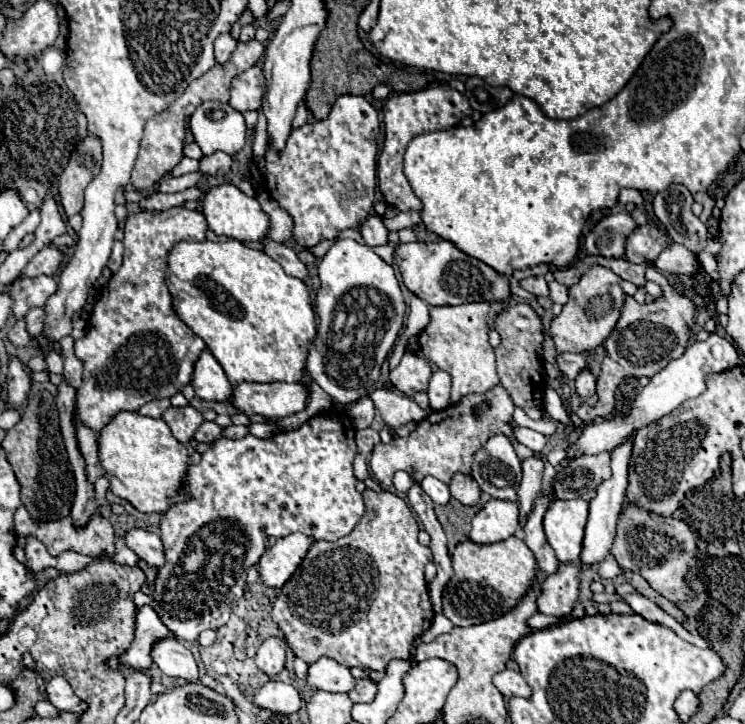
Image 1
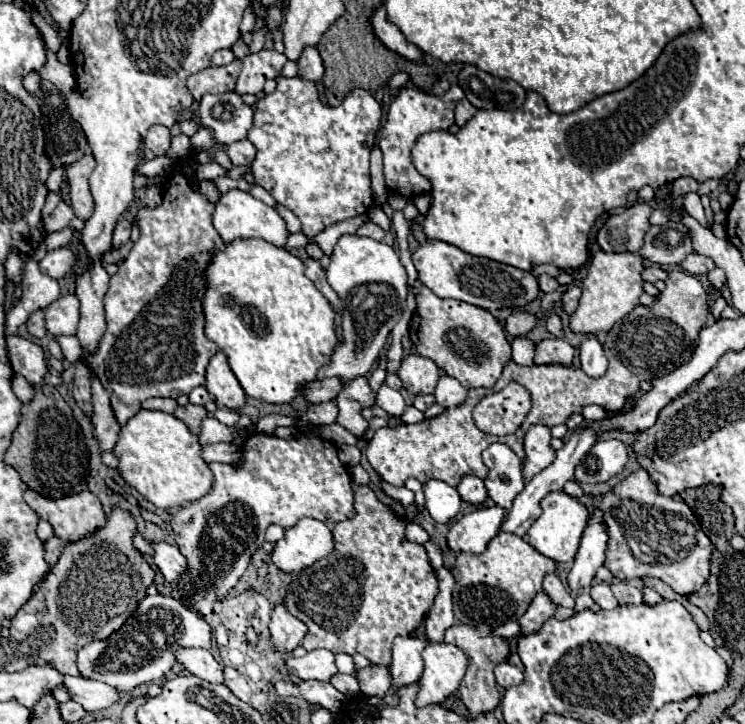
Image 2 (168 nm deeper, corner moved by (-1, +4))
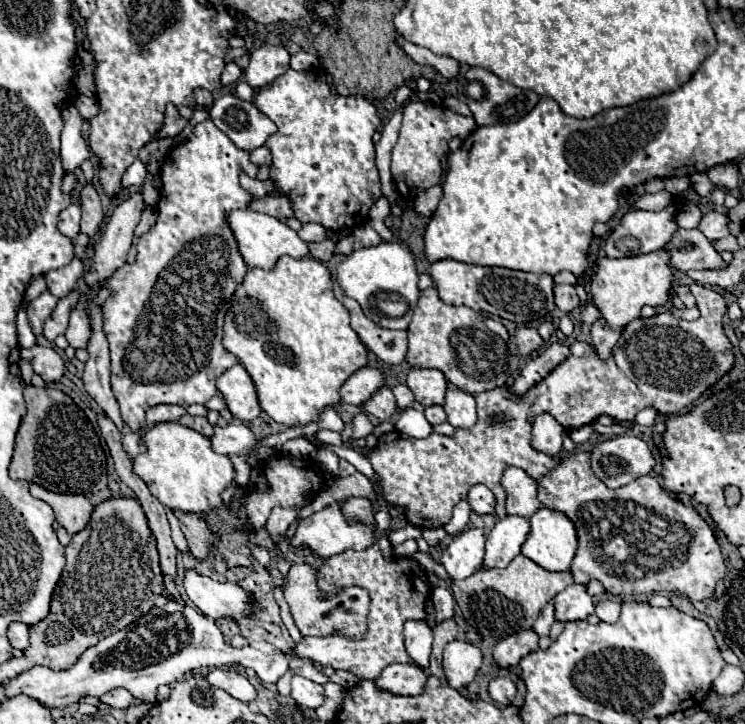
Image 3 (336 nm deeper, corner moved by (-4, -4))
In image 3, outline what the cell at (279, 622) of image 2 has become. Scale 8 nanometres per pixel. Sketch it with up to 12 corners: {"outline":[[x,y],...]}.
{"outline":[[292,564],[284,598],[302,636],[360,640],[370,596],[328,596],[310,564]]}

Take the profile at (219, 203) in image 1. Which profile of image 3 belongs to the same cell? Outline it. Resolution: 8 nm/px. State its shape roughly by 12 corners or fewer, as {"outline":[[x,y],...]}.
{"outline":[[250,208],[230,212],[248,268],[272,270],[308,244],[278,218]]}

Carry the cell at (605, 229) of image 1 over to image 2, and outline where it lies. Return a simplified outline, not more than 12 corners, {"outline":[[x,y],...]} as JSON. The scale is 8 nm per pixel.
{"outline":[[637,202],[597,232],[605,252],[637,252],[651,206]]}

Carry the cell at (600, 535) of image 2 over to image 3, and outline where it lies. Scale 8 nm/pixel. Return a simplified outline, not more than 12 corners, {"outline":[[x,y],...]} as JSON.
{"outline":[[584,584],[554,596],[558,622],[586,620],[594,604]]}

